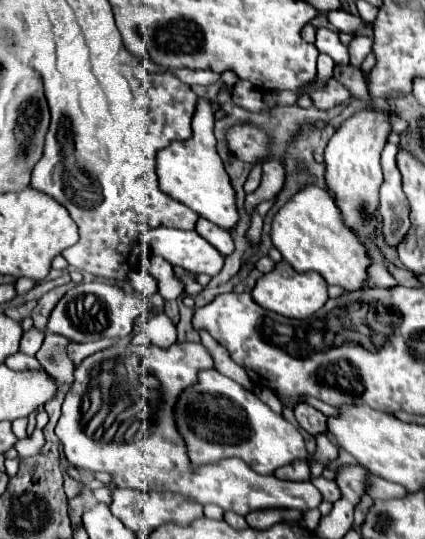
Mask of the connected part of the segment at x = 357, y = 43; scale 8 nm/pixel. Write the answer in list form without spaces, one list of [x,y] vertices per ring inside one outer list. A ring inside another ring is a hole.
[[[357,34],[351,40],[351,66],[359,68],[365,60],[365,56],[371,52],[373,46],[373,36],[365,36],[365,34]]]

